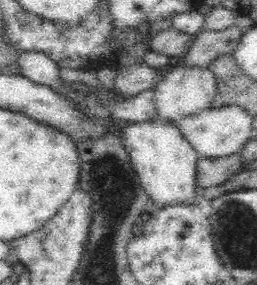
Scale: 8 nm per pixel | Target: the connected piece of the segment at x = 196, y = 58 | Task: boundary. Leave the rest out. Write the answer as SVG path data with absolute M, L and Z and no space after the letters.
M235 25L225 31L201 31L183 56L173 59L171 65L207 67L220 55L234 53L241 41L241 31Z

